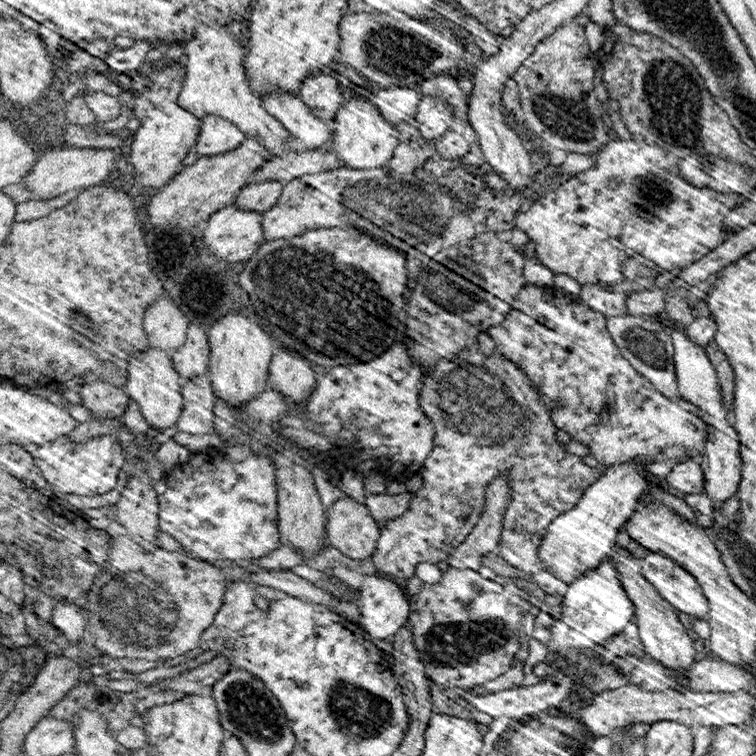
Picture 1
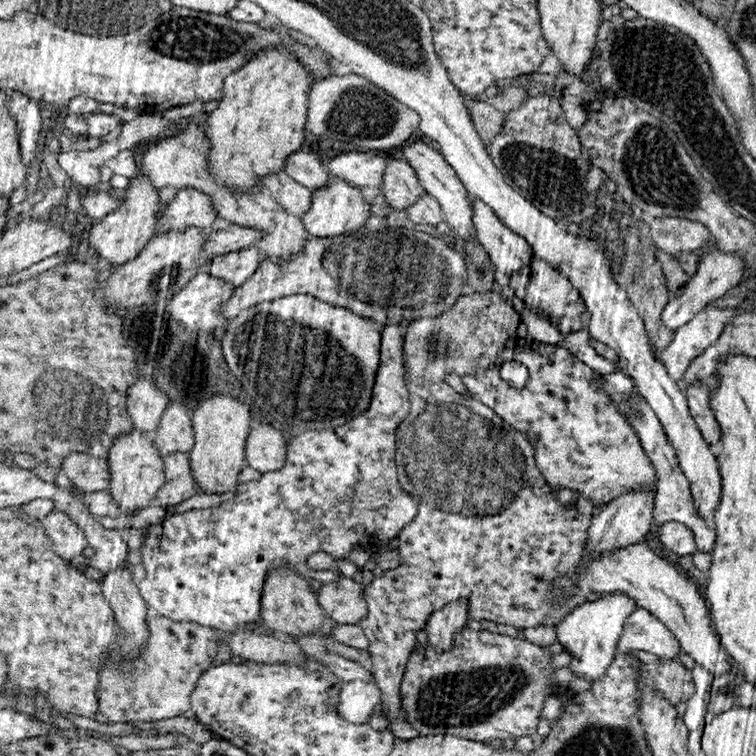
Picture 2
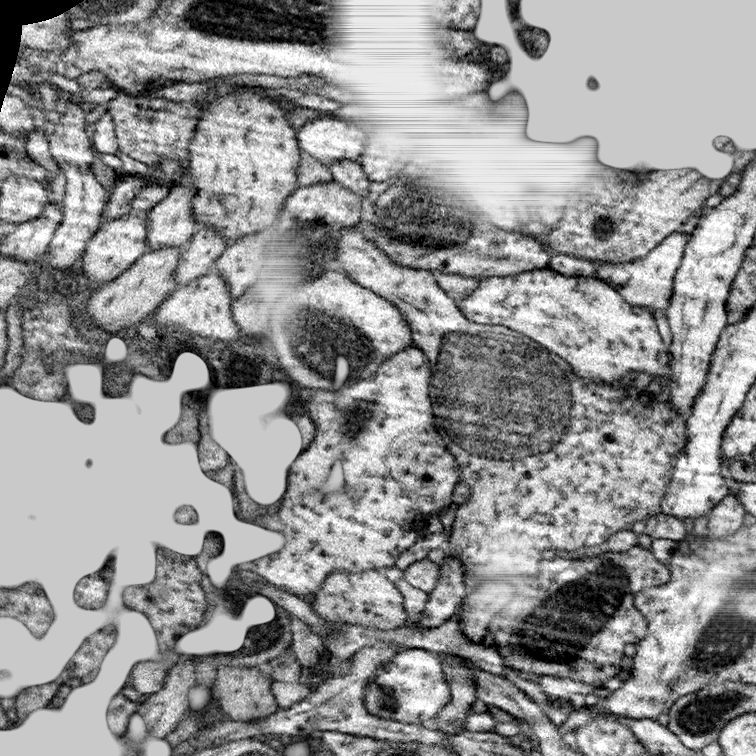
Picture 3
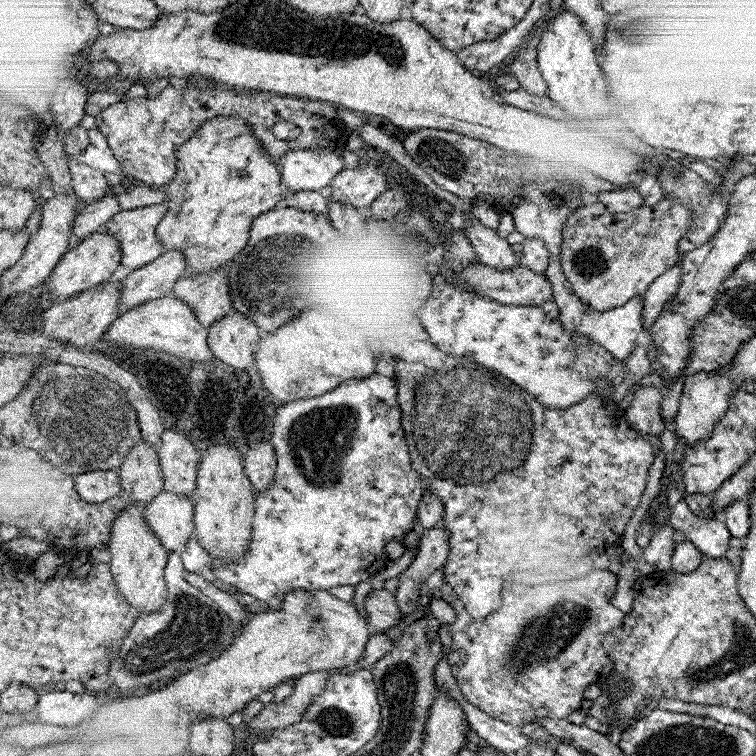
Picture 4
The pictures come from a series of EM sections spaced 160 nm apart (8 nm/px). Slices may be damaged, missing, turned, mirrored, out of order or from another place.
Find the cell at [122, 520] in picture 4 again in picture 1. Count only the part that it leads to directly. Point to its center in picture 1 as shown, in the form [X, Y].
[154, 384]

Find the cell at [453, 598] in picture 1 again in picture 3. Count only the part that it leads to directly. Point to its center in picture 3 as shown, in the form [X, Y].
[573, 621]

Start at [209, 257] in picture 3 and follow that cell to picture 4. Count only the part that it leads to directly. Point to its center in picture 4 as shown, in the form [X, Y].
[156, 280]

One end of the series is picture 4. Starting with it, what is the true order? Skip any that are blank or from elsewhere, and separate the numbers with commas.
4, 3, 2, 1

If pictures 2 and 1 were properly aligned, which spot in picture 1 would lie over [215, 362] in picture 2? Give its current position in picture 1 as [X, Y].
[234, 301]

